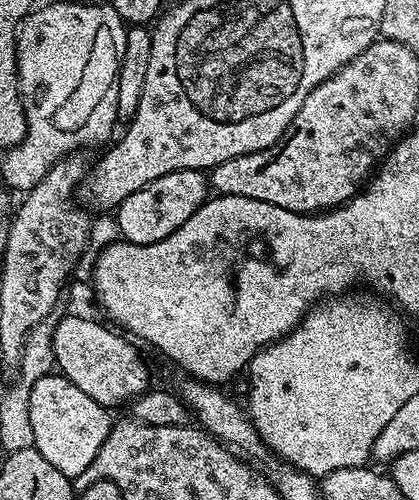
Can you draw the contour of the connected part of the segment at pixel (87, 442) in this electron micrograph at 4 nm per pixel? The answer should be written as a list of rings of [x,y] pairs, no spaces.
[[[59,372],[42,376],[34,388],[30,388],[30,424],[34,431],[34,449],[46,456],[47,462],[54,464],[54,468],[58,468],[58,472],[67,478],[74,480],[82,476],[82,472],[90,468],[94,456],[98,456],[98,448],[102,448],[114,425],[114,418],[108,414],[111,414],[109,407],[98,404],[98,400],[90,400],[90,396],[86,396],[78,384],[70,384],[70,380]]]

